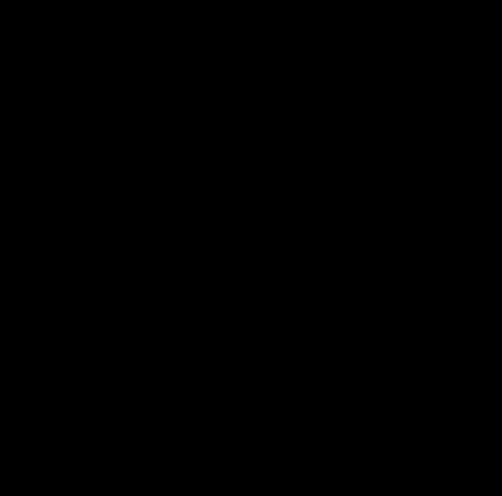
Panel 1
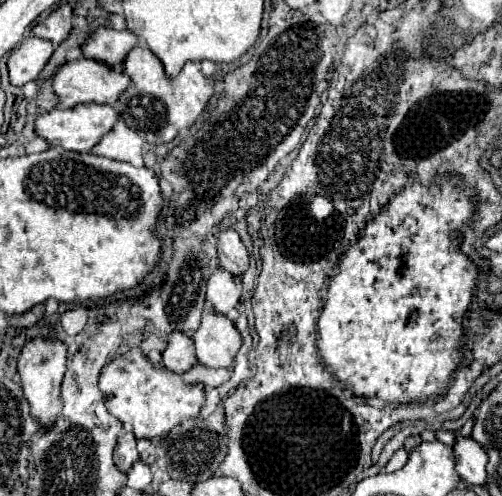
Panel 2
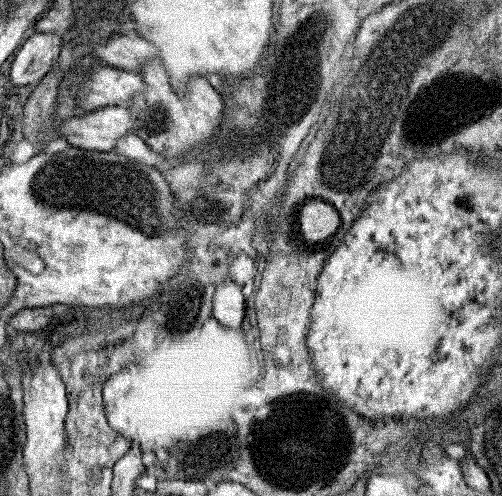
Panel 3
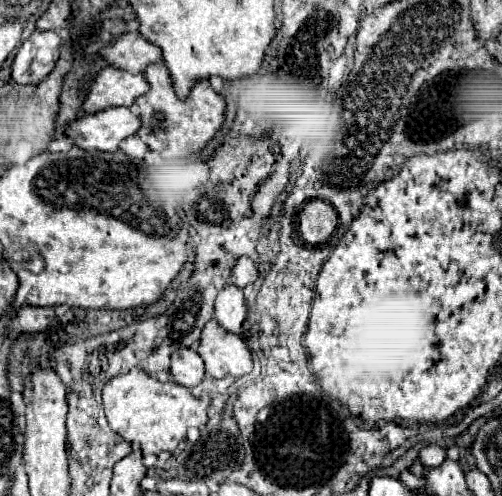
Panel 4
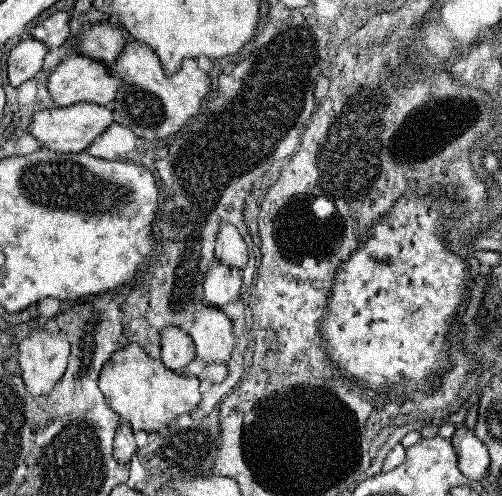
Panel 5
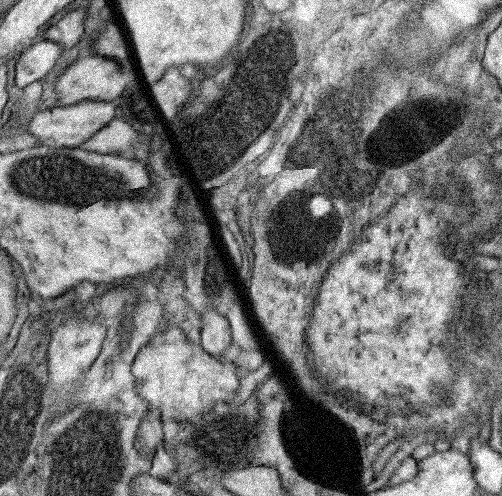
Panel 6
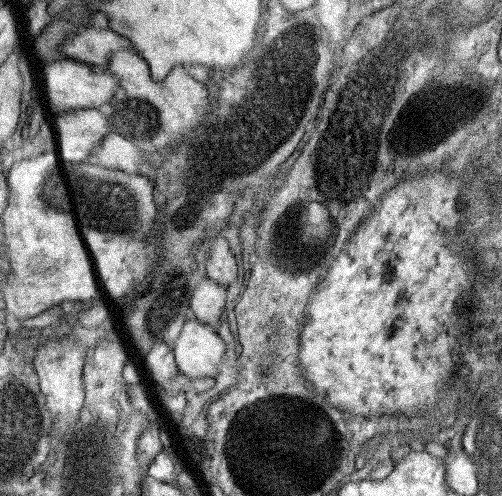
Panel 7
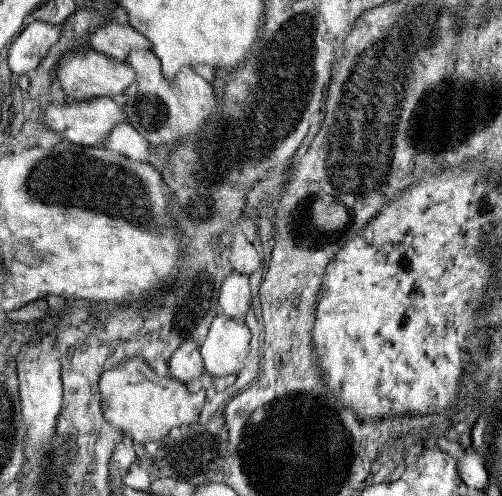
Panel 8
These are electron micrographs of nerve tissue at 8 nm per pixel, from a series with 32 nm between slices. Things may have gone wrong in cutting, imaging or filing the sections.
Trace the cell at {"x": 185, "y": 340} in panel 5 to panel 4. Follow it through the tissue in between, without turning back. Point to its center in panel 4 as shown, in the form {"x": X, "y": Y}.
{"x": 187, "y": 369}

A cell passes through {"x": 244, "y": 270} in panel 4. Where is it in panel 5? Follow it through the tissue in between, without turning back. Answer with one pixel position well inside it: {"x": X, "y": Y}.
{"x": 231, "y": 248}

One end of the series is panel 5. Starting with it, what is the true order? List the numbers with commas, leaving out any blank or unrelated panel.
5, 6, 2, 7, 8, 3, 4

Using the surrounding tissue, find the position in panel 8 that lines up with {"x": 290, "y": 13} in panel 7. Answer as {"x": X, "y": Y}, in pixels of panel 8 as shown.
{"x": 288, "y": 4}

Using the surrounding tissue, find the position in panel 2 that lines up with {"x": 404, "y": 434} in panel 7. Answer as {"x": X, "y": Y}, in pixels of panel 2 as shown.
{"x": 417, "y": 426}

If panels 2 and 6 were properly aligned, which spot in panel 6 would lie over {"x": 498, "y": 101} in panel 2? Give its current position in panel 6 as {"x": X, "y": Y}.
{"x": 478, "y": 105}

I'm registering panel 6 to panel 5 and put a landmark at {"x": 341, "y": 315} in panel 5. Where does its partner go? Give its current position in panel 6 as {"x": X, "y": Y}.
{"x": 327, "y": 325}

